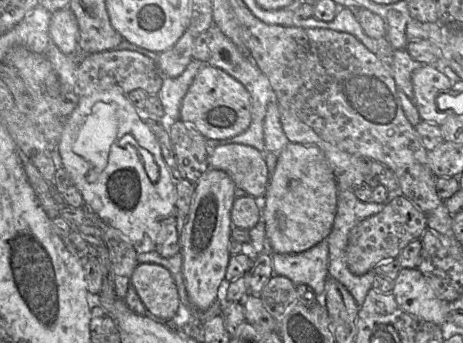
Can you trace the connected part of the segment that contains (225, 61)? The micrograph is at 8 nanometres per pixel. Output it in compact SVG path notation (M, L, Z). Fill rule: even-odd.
M213 23L213 25L208 28L208 31L213 38L213 51L208 64L222 69L239 81L249 92L252 107L252 120L246 131L226 140L207 140L208 150L211 151L214 147L222 144L238 143L252 146L264 153L266 152L266 148L264 144L263 124L268 104L276 102L273 88L266 75L259 69L255 62L249 56L245 56L216 24Z

